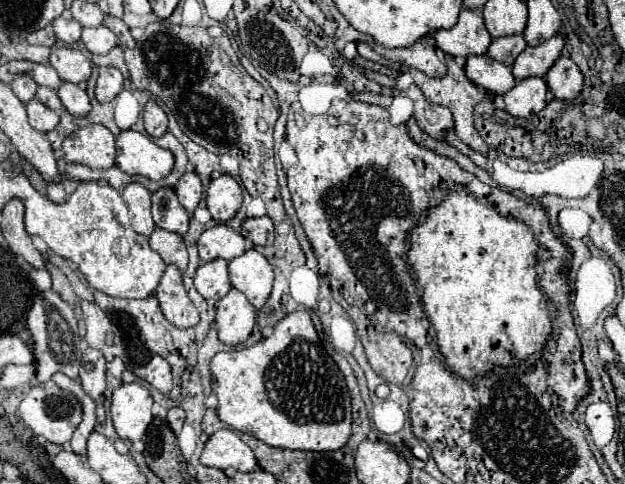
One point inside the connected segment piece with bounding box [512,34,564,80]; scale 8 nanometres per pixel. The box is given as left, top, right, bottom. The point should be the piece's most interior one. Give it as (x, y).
(536, 60)

